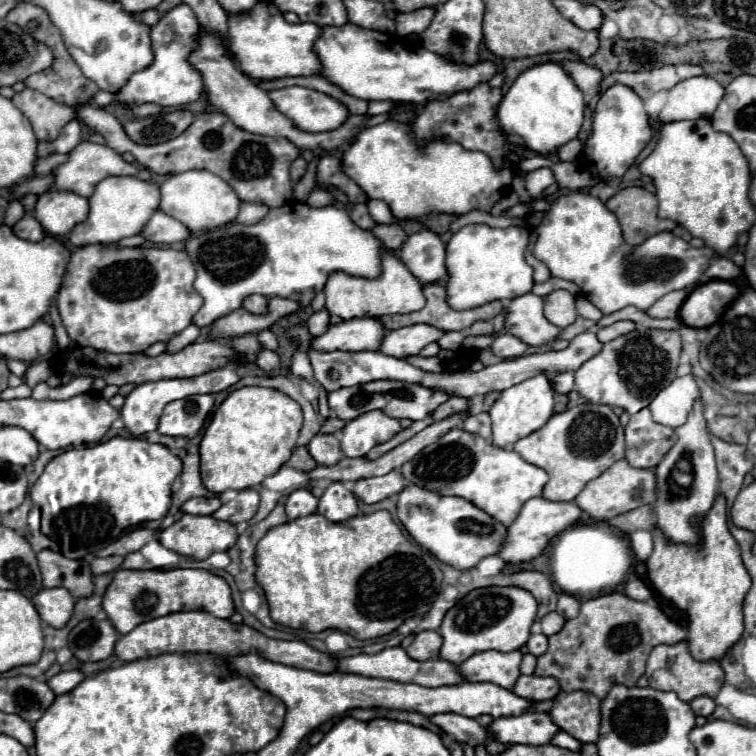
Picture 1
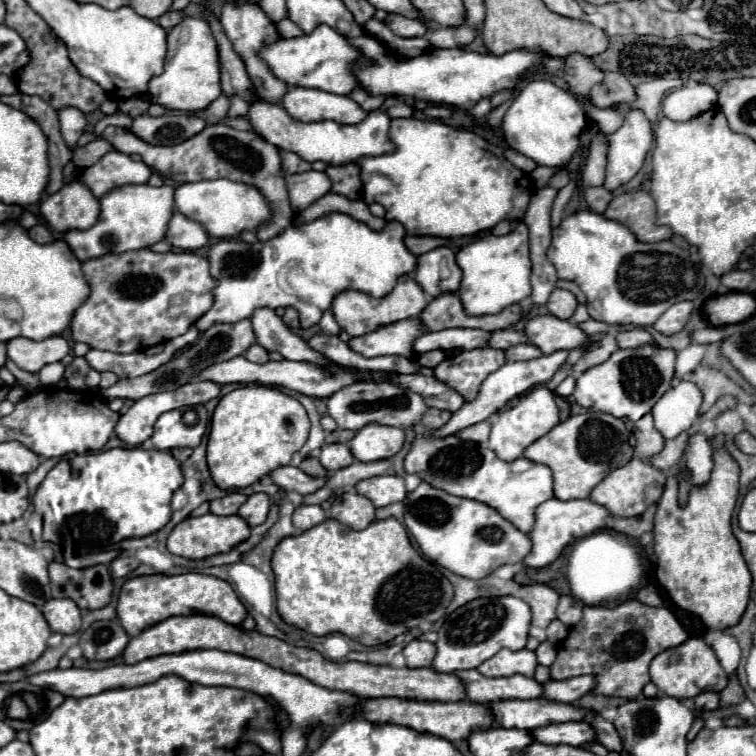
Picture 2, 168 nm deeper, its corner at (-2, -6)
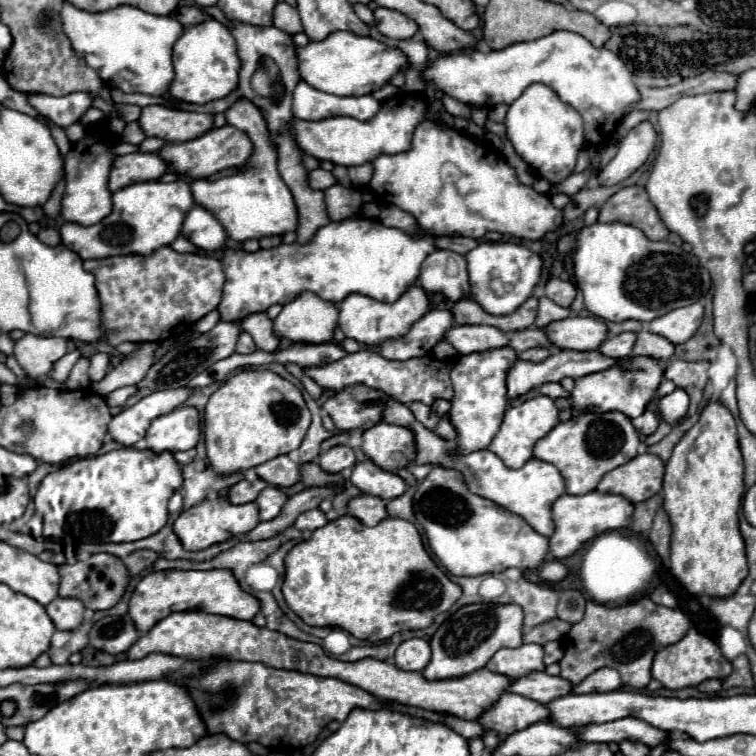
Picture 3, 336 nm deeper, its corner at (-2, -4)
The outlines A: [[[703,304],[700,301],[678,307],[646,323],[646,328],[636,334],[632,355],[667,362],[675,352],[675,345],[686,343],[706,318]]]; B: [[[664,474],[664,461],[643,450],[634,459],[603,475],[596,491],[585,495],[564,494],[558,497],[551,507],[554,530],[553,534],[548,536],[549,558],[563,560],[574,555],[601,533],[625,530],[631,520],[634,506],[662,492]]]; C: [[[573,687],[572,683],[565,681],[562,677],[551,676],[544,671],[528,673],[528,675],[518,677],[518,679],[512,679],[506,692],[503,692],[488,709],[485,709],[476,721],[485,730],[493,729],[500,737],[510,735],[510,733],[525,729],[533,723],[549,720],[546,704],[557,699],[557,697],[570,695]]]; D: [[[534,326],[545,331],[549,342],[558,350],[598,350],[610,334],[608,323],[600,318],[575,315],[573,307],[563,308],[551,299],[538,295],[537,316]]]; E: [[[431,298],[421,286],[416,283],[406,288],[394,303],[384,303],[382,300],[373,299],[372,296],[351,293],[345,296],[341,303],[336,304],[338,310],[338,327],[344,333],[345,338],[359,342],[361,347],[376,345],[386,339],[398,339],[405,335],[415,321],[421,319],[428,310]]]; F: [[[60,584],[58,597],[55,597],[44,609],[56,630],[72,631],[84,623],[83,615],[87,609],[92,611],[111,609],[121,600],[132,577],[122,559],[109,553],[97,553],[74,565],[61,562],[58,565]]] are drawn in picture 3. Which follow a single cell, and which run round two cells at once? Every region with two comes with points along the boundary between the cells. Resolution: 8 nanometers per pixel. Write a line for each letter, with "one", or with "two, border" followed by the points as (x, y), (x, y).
A: two, border (645, 328), (664, 336), (674, 345)
B: two, border (596, 490), (621, 495), (633, 506)
C: two, border (506, 692), (521, 694), (545, 704)
D: two, border (574, 315), (553, 320), (543, 329)
E: one
F: two, border (58, 597), (78, 598), (85, 608)

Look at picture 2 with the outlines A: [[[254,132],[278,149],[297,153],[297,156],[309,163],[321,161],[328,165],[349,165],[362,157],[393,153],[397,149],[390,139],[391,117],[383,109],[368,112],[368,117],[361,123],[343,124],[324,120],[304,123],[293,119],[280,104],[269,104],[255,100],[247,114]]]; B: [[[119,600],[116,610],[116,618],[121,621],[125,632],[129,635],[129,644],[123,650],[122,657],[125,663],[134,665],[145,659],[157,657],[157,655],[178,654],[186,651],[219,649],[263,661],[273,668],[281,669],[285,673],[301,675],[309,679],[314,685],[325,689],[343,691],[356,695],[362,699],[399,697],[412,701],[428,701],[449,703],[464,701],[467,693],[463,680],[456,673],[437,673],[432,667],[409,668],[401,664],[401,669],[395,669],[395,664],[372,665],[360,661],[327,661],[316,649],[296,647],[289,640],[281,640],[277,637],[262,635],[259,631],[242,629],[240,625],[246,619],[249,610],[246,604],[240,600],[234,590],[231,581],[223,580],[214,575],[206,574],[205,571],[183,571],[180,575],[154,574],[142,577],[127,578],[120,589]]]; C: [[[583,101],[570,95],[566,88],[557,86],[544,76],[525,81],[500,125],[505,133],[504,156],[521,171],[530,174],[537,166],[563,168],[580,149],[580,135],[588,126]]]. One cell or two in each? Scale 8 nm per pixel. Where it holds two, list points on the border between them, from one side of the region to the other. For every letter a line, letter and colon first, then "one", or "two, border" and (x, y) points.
A: one
B: two, border (239, 626), (226, 622), (218, 616), (196, 612), (168, 616), (144, 628), (130, 638)
C: two, border (505, 147), (518, 150), (537, 165)

